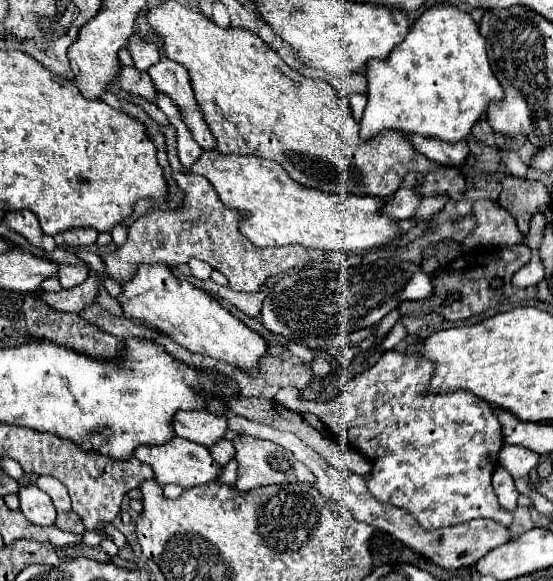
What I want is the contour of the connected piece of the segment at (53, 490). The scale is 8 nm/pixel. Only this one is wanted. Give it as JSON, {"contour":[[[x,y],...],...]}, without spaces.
{"contour":[[[41,476],[37,486],[51,496],[53,506],[57,508],[57,512],[69,512],[71,510],[71,498],[67,494],[67,488],[59,480],[55,480],[51,476]]]}

